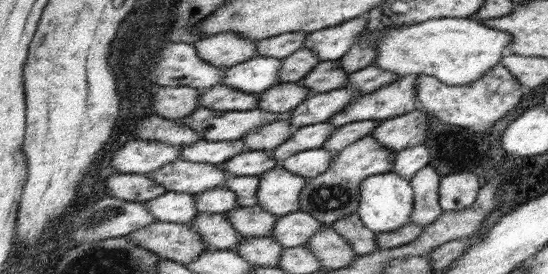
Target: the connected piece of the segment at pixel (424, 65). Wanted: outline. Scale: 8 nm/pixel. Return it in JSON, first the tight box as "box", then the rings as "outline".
{"box":[358,18,511,86],"outline":[[[434,18],[412,26],[396,26],[384,29],[384,34],[372,34],[368,28],[358,42],[374,41],[376,58],[373,64],[392,71],[401,77],[429,76],[450,86],[462,86],[476,82],[488,70],[500,65],[508,53],[511,34],[495,27],[484,26],[472,18]]]}

